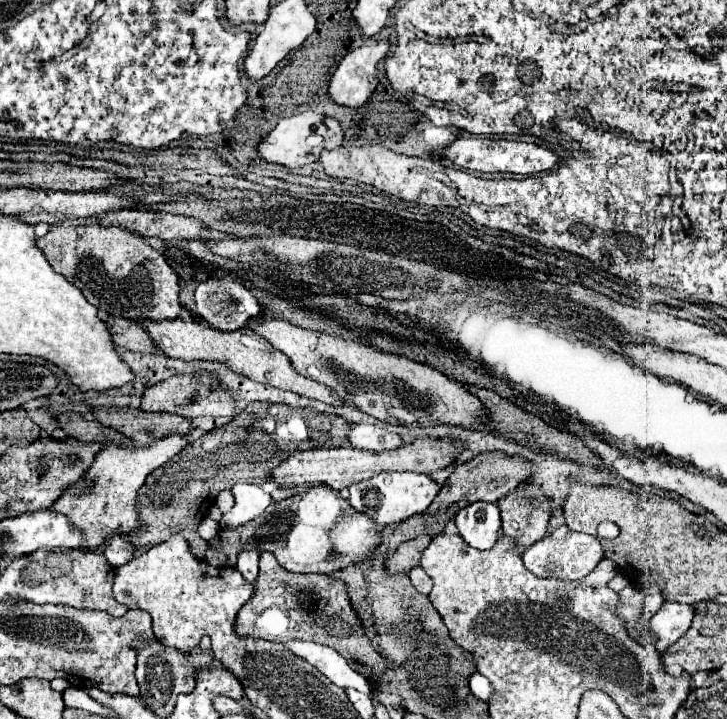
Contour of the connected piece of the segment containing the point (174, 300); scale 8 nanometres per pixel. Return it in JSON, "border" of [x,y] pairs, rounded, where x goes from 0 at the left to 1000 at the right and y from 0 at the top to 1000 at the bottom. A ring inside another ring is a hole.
{"border":[[[81,313],[67,321],[62,330],[51,332],[54,349],[65,357],[67,369],[98,396],[103,396],[117,416],[133,430],[144,433],[153,441],[166,441],[175,446],[227,446],[238,441],[249,441],[246,421],[246,385],[232,371],[227,357],[205,344],[197,330],[164,318],[164,316],[139,316],[139,313]]]}

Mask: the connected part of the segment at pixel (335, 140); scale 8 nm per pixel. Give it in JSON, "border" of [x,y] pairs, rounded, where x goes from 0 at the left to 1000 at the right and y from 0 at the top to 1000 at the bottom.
{"border":[[[420,154],[395,166],[387,166],[381,177],[356,199],[356,216],[367,227],[384,227],[392,232],[417,232],[439,221],[444,207],[461,207],[472,196],[472,179],[466,168],[444,163],[433,154]]]}

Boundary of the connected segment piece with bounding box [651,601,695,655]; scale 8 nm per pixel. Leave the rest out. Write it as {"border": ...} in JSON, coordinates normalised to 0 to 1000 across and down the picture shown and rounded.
{"border":[[[915,836],[909,841],[909,847],[901,853],[898,869],[895,869],[895,878],[906,889],[901,897],[906,911],[912,911],[912,905],[917,900],[923,900],[937,883],[945,880],[945,875],[950,872],[953,855],[956,855],[956,847],[948,841],[920,839],[920,836]]]}

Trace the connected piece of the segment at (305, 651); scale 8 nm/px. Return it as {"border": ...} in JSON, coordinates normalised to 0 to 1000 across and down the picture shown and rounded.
{"border":[[[395,892],[392,900],[400,900],[400,908],[406,908],[409,914],[420,917],[425,925],[439,930],[464,955],[486,955],[497,964],[510,967],[510,955],[505,944],[497,936],[486,933],[480,922],[461,903],[422,892]]]}

